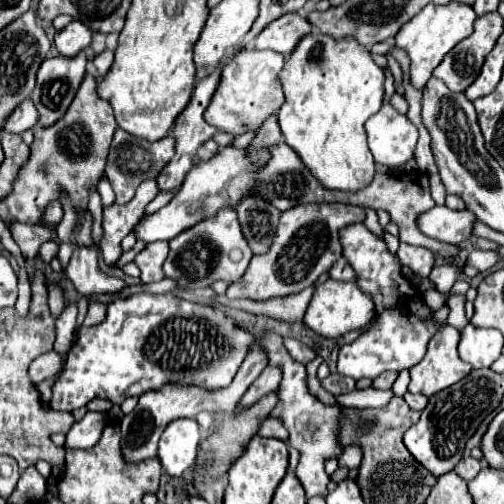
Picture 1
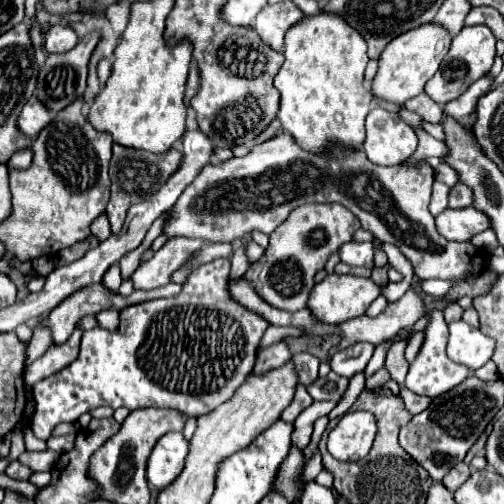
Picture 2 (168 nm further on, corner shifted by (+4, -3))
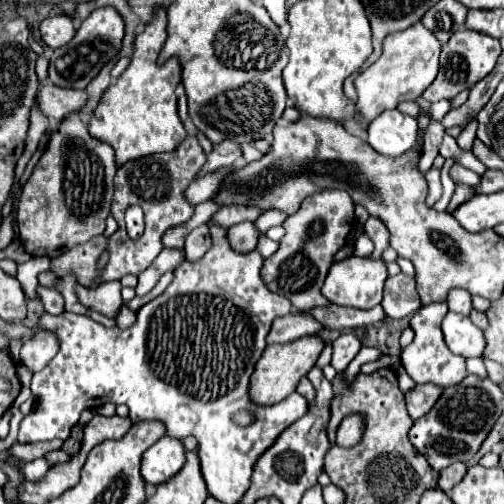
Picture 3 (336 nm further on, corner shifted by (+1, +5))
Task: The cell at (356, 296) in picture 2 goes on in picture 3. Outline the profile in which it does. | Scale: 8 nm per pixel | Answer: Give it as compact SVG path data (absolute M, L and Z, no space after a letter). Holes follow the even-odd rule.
M349 256L347 260L335 262L329 268L329 274L325 278L325 284L321 288L323 296L339 306L353 306L353 308L373 308L383 298L383 282L387 278L387 268L383 260L367 260Z

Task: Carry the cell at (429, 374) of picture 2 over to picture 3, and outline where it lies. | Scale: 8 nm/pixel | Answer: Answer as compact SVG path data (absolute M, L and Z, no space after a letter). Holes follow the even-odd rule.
M439 302L439 304L429 304L429 306L421 306L419 312L413 314L411 318L411 328L415 330L415 340L401 350L401 364L405 366L407 374L417 382L417 384L435 384L441 388L447 386L455 386L459 384L465 376L465 358L463 356L455 356L443 340L443 332L441 332L441 320L447 314L447 304Z

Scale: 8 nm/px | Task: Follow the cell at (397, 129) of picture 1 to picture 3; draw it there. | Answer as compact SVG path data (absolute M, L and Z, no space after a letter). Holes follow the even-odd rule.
M385 110L369 124L367 142L383 156L401 156L417 142L417 118L399 110Z

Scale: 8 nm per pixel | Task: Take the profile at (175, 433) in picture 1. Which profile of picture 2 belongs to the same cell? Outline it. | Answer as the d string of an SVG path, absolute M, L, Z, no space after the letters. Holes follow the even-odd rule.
M182 432L164 434L156 442L148 458L148 466L146 466L148 482L158 490L174 482L174 478L184 468L186 456L188 456L188 440L182 436Z

